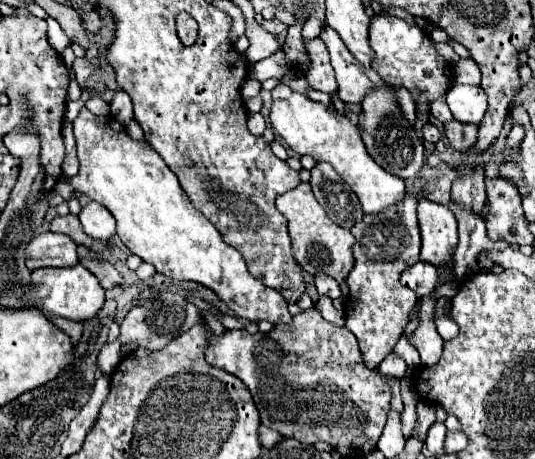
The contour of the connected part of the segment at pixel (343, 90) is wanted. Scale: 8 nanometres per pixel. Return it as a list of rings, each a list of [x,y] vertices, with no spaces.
[[[324,28],[320,32],[320,38],[326,42],[326,48],[330,52],[332,68],[336,72],[338,80],[338,96],[346,104],[360,104],[360,98],[368,92],[368,88],[380,84],[380,76],[374,68],[366,68],[348,52],[340,36],[332,28]]]

